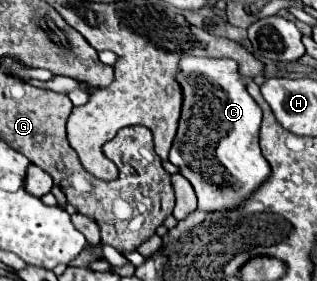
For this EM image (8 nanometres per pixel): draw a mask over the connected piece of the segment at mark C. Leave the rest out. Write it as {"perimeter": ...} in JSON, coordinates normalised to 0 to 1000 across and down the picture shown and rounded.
{"perimeter":[[[577,203],[565,295],[577,310],[577,402],[533,573],[609,658],[628,751],[729,751],[767,730],[855,623],[817,530],[823,388],[773,317],[748,224],[729,210]]]}

